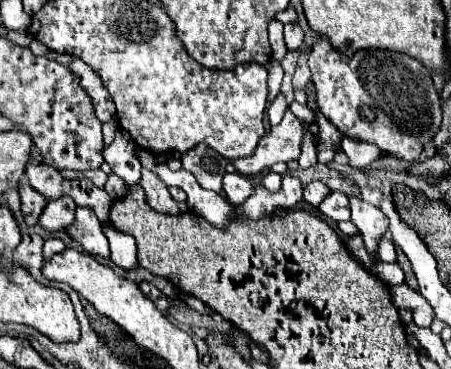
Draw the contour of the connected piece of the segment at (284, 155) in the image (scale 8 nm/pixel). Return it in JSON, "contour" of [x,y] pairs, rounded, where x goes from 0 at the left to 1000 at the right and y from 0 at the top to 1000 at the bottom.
{"contour":[[[636,295],[627,328],[614,344],[601,344],[601,355],[588,366],[588,377],[579,377],[579,388],[570,393],[570,409],[561,420],[512,436],[521,463],[534,474],[548,474],[548,480],[565,480],[565,474],[579,474],[583,463],[592,463],[605,442],[619,442],[619,436],[641,442],[645,431],[663,431],[667,382],[672,382],[672,366],[681,350],[694,366],[694,388],[703,393],[703,382],[707,382],[703,333],[676,344]]]}

